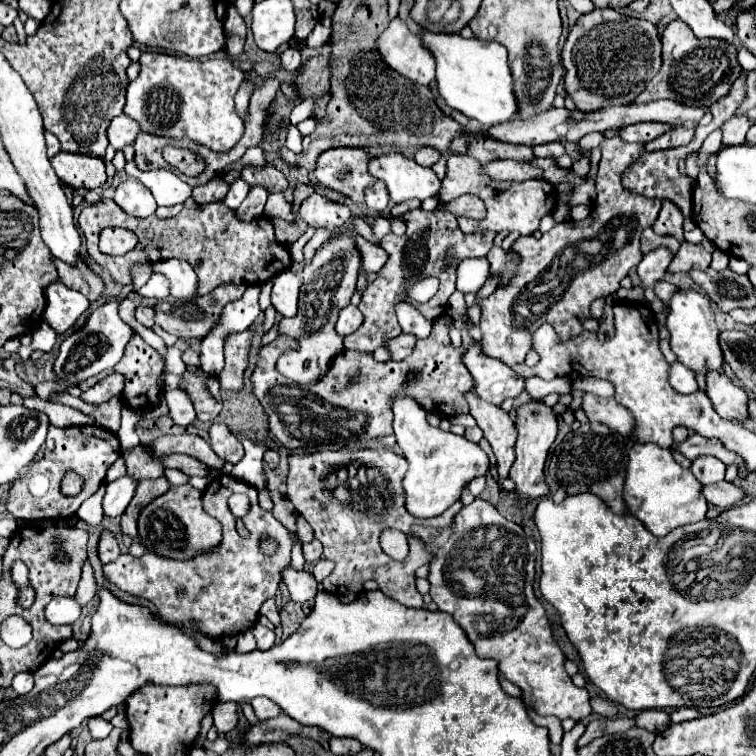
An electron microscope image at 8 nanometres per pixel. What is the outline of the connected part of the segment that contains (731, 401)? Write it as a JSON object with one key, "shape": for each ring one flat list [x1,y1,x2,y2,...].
{"shape":[[706,372,706,396,722,418,740,422,746,420,748,394,740,386,732,384,732,380,724,372]]}

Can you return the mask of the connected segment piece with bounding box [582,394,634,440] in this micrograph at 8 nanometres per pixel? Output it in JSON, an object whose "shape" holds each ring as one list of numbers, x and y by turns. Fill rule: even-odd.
{"shape":[[584,394,582,408,590,422,600,422,610,430,622,434,624,438,632,438,634,434,634,416,620,406,614,398,600,398,594,394]]}

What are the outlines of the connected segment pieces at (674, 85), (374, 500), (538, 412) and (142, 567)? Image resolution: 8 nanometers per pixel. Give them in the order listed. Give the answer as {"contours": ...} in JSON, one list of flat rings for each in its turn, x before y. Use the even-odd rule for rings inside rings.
{"contours":[[[672,20,662,32,662,60,668,64,646,84,646,90,636,96,636,104,646,104,660,98,670,98,690,106,710,106,726,96,732,82,740,76,742,68,736,60,736,46,724,40,698,40,690,28,680,20]],[[342,448,336,452,316,452,316,454,290,454,288,456,289,474,287,477,288,500,294,504,296,512,304,516,314,528,314,536,324,546,324,556,336,564,332,574,322,582,324,590,330,594,344,592,362,592,366,580,376,580,380,590,392,600,410,606,422,608,422,596,416,590,414,572,418,566,428,564,430,554,424,550,424,544,416,538,410,538,410,526,416,522,446,528,460,512,462,502,454,502,444,514,418,520,406,510,406,496,402,488,402,478,408,470,404,456,376,448,376,450,350,450],[338,486,356,490,356,500,336,500,334,490],[384,528,396,528,408,536,410,552,404,560,394,560,380,548,380,534]],[[530,400,516,408,516,428,518,428,518,442,516,442,516,464,510,470,510,478,516,482,518,496,540,498,548,494,548,486,544,482,544,464,548,458,548,450,558,434,558,420,550,406,540,400]],[[220,474,214,478,202,496,206,514,214,516,222,528,224,538,222,544,206,554,204,558,194,558,188,562,166,560,146,552,142,558,132,558,130,554,122,554,118,560,102,566,104,578,112,582,122,592,132,596,140,596,150,600,158,608,158,616,166,622,182,622,190,626,198,626,212,638,224,638,232,634,240,634,254,626,258,620,260,606,276,596,280,570,290,564,292,538,288,530,272,516,272,512,264,512,258,506,258,492,254,486,234,478],[234,492,244,492,250,496,250,514,244,518,244,526,248,528,248,538,242,538,236,530,236,520,228,510,228,496],[262,534,272,536,278,545,278,554,264,556,258,548,258,538]]]}

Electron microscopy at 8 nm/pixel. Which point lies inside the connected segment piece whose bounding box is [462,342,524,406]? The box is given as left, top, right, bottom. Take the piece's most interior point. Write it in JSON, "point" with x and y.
{"point":[495,382]}

